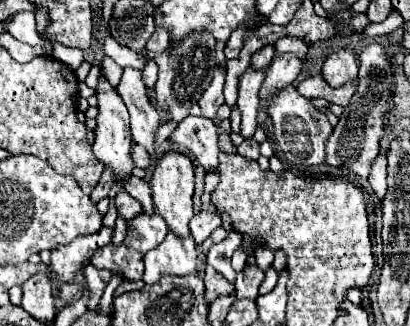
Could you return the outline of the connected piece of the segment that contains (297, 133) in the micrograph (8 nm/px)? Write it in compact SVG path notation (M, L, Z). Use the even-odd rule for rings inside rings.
M295 86L285 88L279 96L273 98L271 106L267 108L267 114L273 120L275 126L275 140L279 142L279 148L285 154L285 162L291 166L313 166L325 162L325 142L333 132L333 126L325 118L323 112L313 108L307 98L303 98Z

